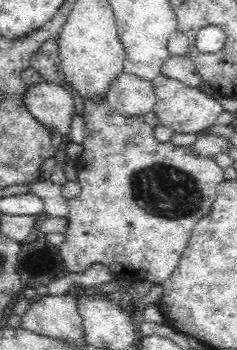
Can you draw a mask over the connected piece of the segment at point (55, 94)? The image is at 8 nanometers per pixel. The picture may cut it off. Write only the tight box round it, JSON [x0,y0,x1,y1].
[23,82,76,137]

